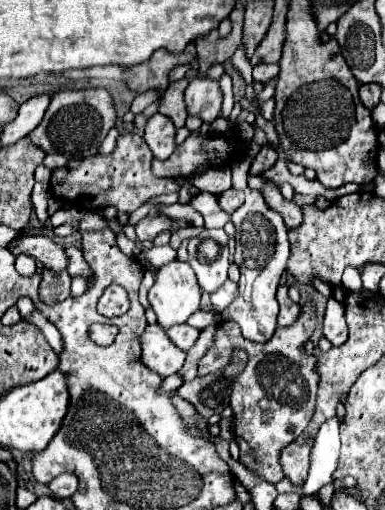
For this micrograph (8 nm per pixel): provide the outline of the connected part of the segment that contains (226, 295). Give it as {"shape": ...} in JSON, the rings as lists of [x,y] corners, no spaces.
{"shape":[[[226,279],[226,283],[216,293],[212,293],[212,297],[210,297],[214,309],[222,313],[232,303],[232,297],[236,297],[236,289],[238,289],[238,283]]]}

